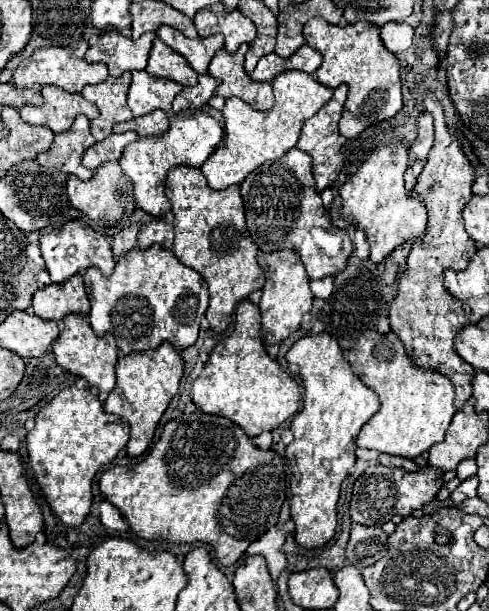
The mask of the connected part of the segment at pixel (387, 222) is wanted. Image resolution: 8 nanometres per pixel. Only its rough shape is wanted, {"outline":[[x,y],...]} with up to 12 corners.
{"outline":[[407,145],[379,147],[339,187],[341,213],[383,263],[423,237],[403,185]]}

